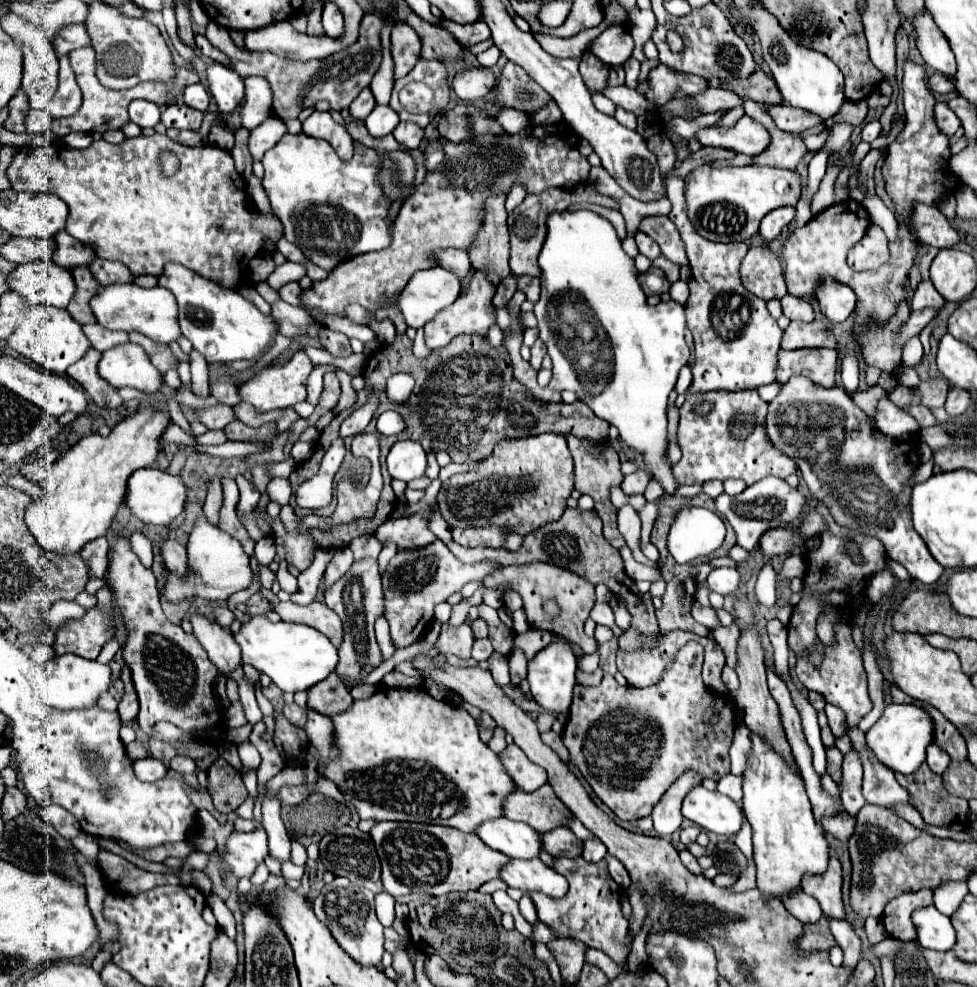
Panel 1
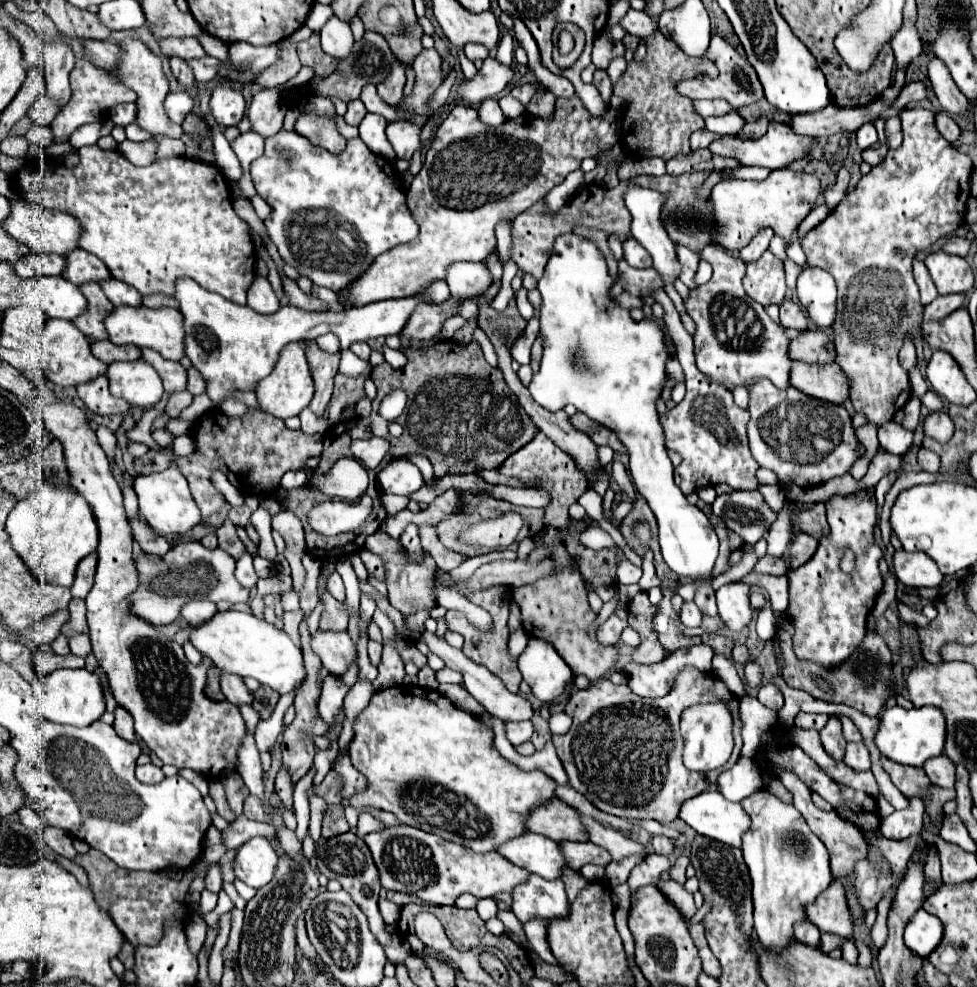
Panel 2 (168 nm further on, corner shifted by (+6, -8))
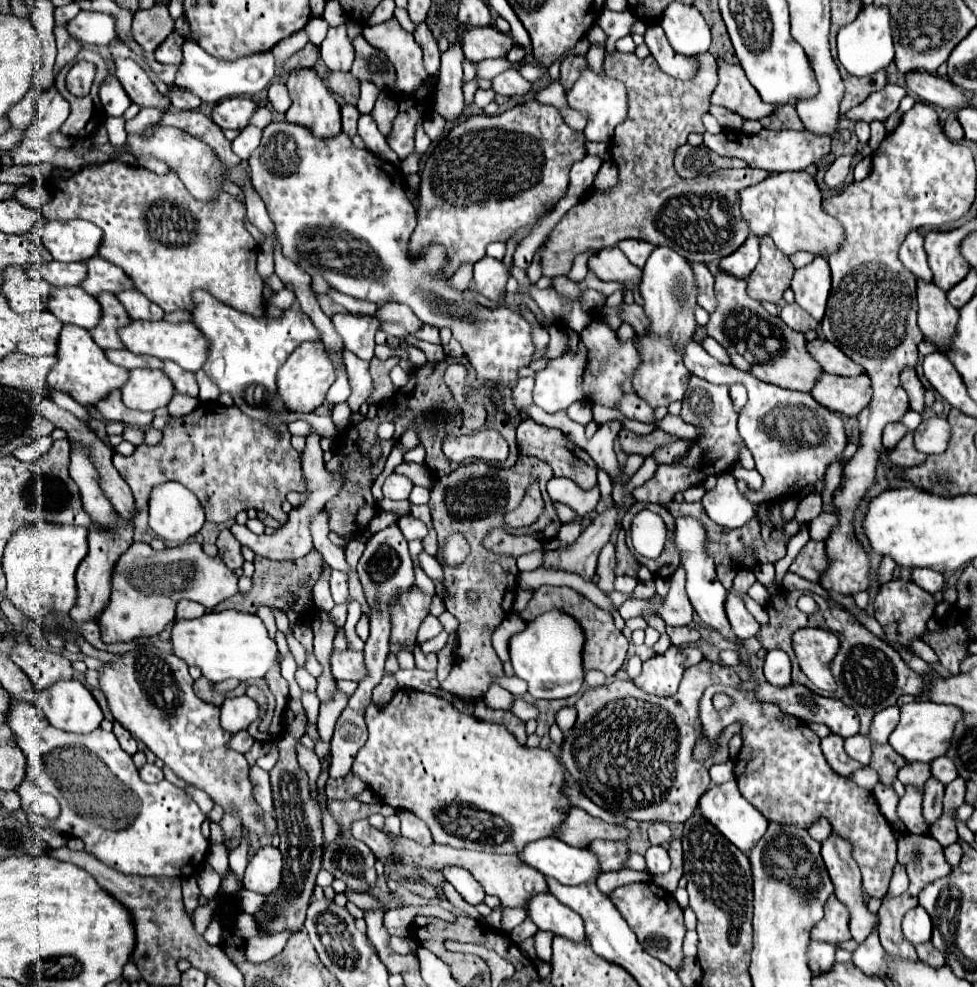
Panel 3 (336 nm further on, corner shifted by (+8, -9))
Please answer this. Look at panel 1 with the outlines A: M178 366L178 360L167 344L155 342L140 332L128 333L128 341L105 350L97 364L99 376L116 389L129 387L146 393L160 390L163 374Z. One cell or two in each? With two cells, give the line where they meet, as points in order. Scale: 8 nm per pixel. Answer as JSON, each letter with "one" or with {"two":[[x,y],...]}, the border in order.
{"A":{"two":[[128,341],[136,343],[162,374]]}}

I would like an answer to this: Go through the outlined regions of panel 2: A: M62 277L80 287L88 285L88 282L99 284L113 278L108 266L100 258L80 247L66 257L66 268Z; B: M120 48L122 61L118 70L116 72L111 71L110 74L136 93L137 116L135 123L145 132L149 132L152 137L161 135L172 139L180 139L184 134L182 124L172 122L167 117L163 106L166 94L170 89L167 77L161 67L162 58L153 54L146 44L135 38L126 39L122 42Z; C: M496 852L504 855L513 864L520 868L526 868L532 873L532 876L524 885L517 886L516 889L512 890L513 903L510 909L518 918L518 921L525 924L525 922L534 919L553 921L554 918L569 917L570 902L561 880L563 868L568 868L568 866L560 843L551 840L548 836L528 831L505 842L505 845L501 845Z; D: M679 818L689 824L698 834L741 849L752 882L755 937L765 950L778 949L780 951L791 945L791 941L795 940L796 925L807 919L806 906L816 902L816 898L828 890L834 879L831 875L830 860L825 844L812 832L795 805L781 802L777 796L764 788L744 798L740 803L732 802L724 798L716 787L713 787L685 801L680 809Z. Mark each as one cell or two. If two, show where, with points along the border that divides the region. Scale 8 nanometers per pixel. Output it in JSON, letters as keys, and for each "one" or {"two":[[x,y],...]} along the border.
{"A":"one","B":"one","C":{"two":[[532,874],[535,873],[547,879],[560,879]]},"D":{"two":[[740,802],[751,821],[747,831],[741,837],[740,847]]}}

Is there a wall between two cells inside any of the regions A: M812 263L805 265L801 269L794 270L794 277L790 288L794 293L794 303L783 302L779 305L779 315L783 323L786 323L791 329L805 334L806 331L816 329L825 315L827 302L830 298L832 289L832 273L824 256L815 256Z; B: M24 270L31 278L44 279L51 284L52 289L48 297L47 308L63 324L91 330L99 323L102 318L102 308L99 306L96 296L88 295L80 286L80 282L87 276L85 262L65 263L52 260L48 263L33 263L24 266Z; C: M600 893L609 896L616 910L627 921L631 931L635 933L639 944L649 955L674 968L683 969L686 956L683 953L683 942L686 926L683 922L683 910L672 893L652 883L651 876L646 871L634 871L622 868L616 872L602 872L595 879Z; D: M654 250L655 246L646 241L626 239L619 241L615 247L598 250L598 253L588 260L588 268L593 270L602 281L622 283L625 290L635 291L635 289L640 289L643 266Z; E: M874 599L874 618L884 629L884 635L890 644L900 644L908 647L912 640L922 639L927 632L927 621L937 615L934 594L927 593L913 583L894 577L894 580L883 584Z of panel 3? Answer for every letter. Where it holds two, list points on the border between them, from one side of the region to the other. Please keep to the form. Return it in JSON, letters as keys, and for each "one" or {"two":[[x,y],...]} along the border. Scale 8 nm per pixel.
{"A":{"two":[[795,302],[807,311],[819,322]]},"B":{"two":[[52,286],[66,285],[79,286]]},"C":{"two":[[650,880],[622,884],[607,895]]},"D":{"two":[[616,246],[630,262],[641,270]]},"E":"one"}

